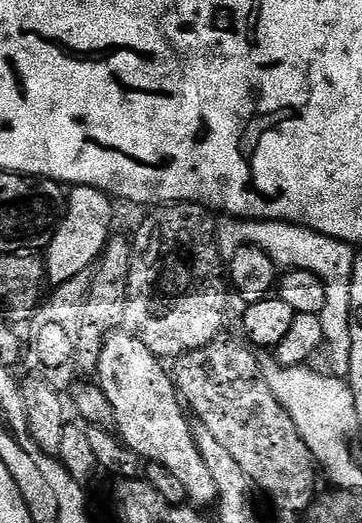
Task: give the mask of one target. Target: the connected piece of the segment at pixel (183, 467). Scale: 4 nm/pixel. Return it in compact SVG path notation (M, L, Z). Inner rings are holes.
M120 329L105 337L95 379L101 384L103 393L107 393L107 401L111 401L116 434L134 456L167 468L175 477L175 481L183 485L190 504L213 503L219 495L219 489L215 481L211 481L211 473L207 473L207 465L203 465L199 449L195 445L193 423L187 414L186 404L181 398L181 392L177 390L174 376L170 372L168 375L165 367L166 364L158 359L155 353L151 353L151 349L147 349L147 345L139 341L139 337L132 335L128 329Z

